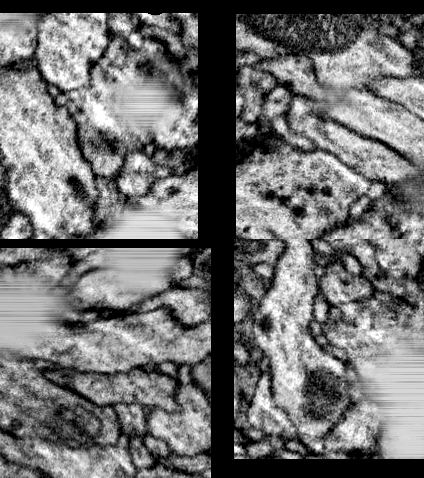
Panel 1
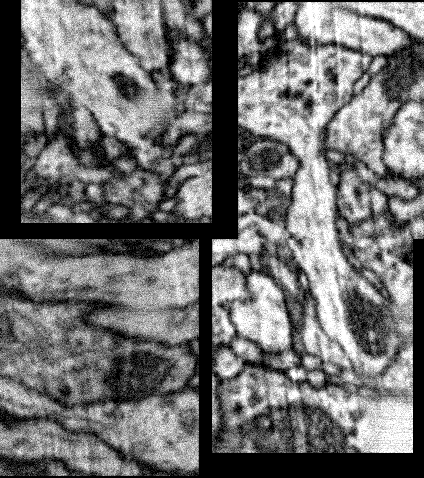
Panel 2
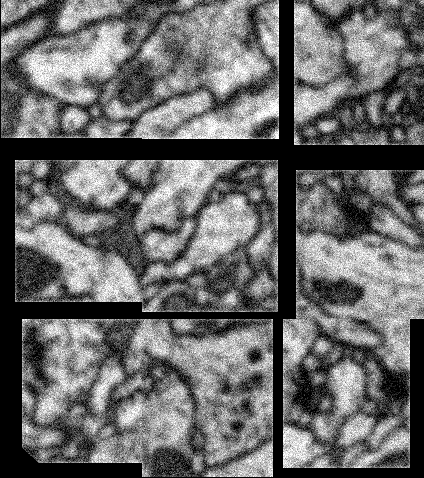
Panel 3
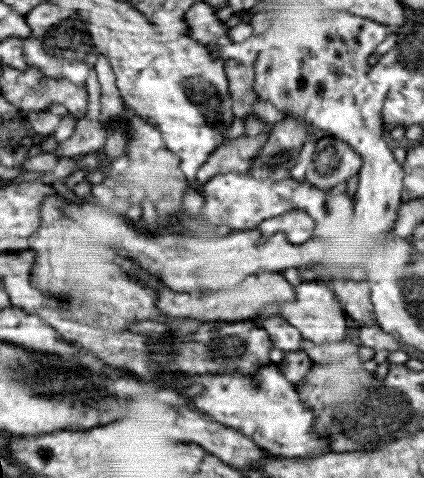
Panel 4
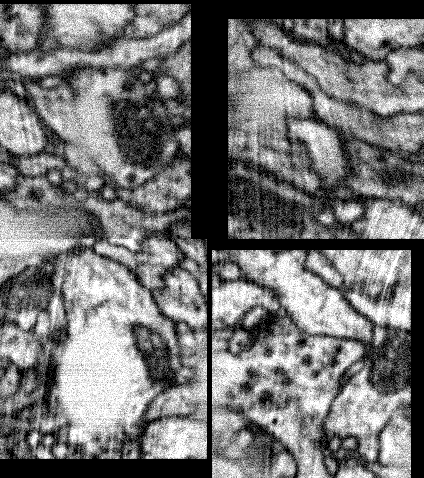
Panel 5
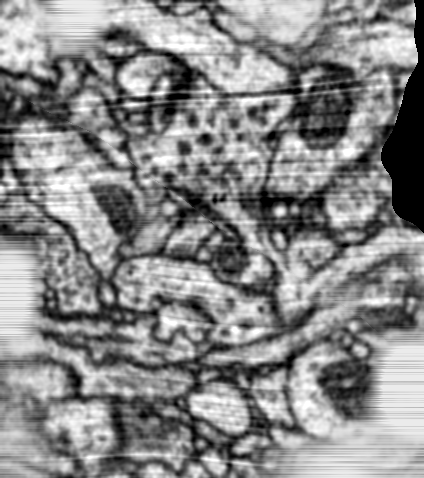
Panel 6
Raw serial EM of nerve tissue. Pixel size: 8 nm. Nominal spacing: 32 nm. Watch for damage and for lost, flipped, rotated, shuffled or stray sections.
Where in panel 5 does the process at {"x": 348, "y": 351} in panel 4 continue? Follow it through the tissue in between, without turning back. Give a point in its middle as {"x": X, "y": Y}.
{"x": 29, "y": 165}

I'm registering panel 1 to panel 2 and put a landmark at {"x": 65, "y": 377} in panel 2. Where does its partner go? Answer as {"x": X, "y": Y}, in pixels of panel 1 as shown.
{"x": 18, "y": 414}

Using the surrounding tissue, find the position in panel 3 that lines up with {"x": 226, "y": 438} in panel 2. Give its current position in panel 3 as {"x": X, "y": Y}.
{"x": 23, "y": 76}

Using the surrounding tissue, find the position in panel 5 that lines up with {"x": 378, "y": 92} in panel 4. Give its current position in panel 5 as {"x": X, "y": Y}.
{"x": 323, "y": 402}

